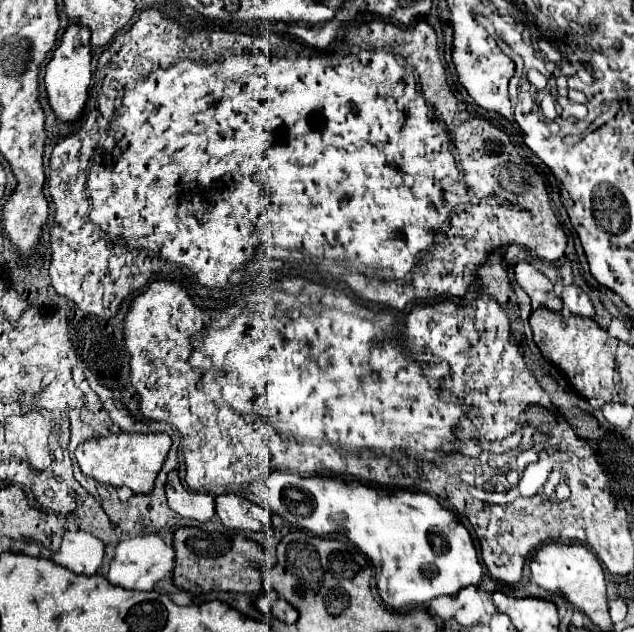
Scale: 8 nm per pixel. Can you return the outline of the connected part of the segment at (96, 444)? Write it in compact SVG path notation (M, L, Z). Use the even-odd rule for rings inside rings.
M112 433L108 437L94 437L80 443L76 449L76 459L86 477L112 487L126 485L136 495L142 495L154 487L154 479L166 461L170 445L172 439L166 433Z

